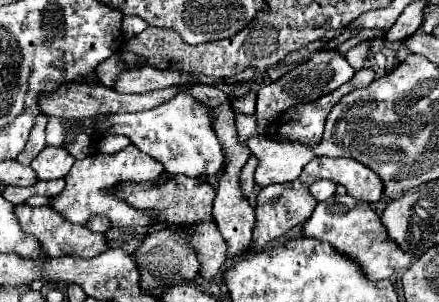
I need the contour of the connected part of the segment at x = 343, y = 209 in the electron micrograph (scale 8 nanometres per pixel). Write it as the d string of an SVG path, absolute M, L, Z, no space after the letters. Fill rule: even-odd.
M335 194L333 198L319 202L315 212L305 224L305 236L331 242L339 252L357 260L363 266L363 272L367 274L367 278L371 280L389 278L393 272L401 268L409 268L409 264L413 264L413 260L419 258L419 256L401 252L401 248L397 248L397 244L389 240L389 234L385 232L385 226L379 214L375 212L375 208L369 202L355 200L349 194L343 194L343 196Z

